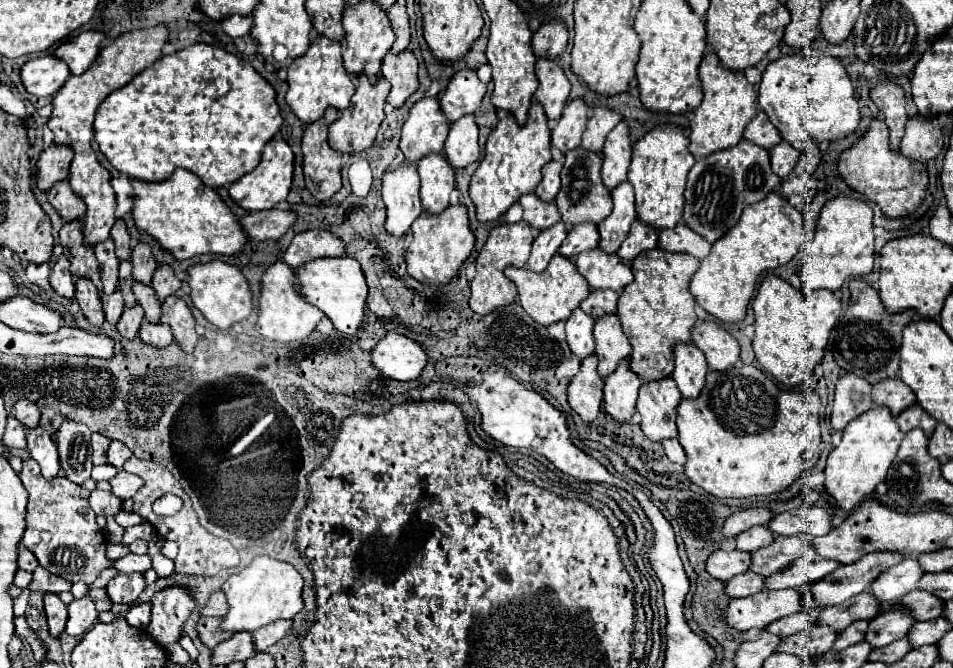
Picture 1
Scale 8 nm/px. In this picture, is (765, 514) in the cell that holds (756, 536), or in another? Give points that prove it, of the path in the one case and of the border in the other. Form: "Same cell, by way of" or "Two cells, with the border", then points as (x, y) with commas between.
Two cells, with the border (735, 538), (737, 537), (737, 535), (740, 535), (743, 531), (748, 531), (749, 529), (751, 529), (751, 527), (756, 527), (757, 525), (767, 526)

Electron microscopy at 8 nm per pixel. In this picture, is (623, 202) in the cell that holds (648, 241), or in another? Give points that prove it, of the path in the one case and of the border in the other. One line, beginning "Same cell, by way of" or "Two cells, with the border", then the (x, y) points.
Two cells, with the border (616, 254), (621, 243), (629, 236), (632, 224), (636, 220)

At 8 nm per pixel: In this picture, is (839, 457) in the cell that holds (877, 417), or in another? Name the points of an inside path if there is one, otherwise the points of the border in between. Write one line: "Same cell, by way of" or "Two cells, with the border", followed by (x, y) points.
Same cell, by way of (854, 450)

